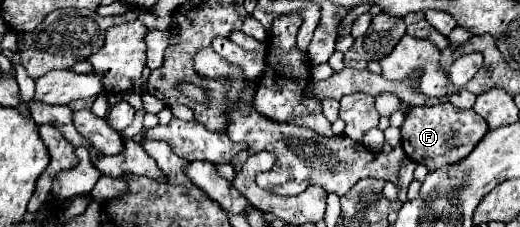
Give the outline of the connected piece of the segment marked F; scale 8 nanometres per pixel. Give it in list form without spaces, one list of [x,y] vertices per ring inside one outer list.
[[[451,102],[437,106],[415,106],[405,114],[405,122],[401,126],[405,156],[417,164],[427,166],[429,172],[463,160],[487,132],[489,128],[483,118],[475,116],[473,110],[459,110]]]

